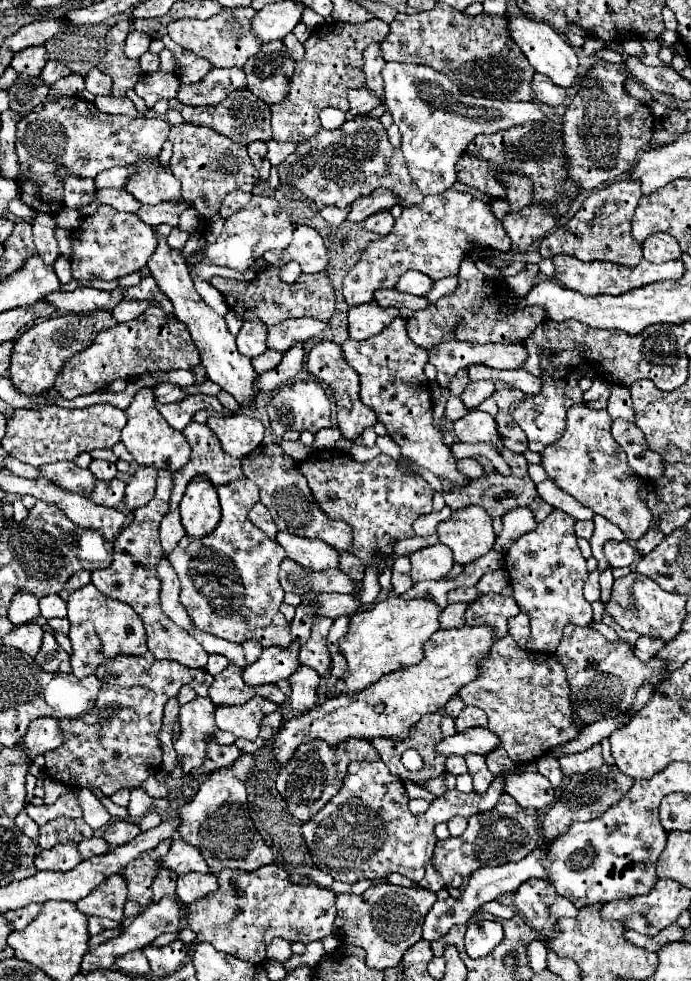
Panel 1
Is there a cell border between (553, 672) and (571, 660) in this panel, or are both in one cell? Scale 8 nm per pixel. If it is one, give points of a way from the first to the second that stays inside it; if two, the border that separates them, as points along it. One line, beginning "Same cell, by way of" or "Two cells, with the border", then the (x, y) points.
Two cells, with the border (554, 653), (558, 662), (562, 664), (566, 671), (566, 680), (570, 685), (570, 702), (573, 704), (572, 721), (573, 725), (580, 730)

